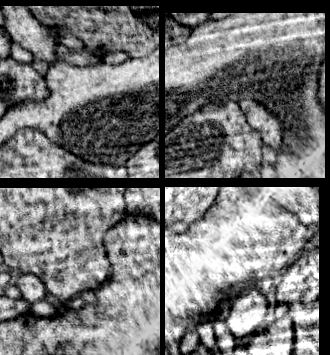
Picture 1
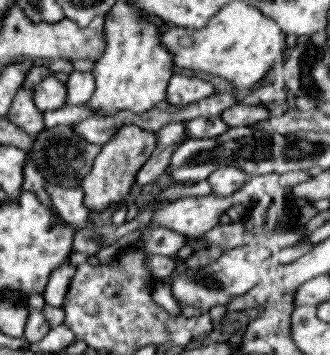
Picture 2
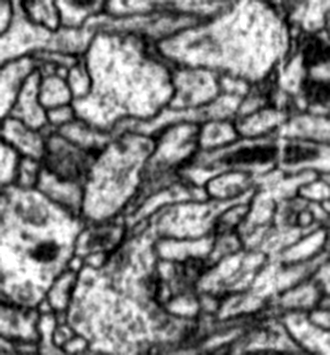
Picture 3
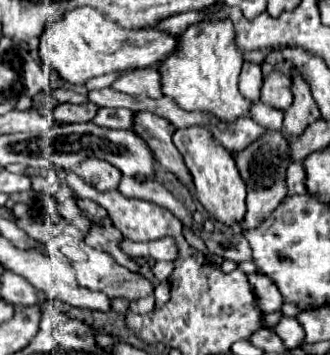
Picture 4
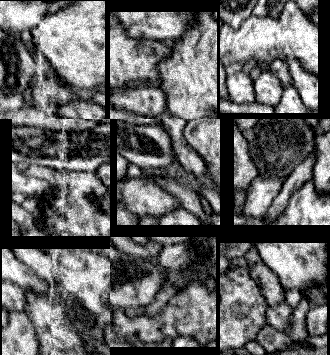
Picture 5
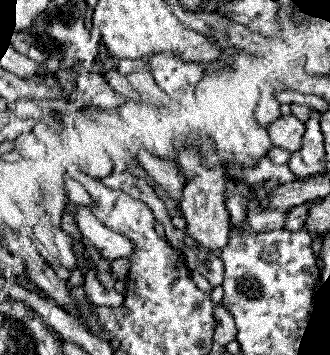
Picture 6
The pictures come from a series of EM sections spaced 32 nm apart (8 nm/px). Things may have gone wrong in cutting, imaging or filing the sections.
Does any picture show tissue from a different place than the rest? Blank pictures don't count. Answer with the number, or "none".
1

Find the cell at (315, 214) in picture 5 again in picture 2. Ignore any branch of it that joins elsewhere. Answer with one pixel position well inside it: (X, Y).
(26, 241)

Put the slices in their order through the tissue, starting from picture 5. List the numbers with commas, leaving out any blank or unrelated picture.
5, 2, 4, 3, 6

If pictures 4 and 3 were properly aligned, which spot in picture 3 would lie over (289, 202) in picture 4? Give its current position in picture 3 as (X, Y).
(37, 197)

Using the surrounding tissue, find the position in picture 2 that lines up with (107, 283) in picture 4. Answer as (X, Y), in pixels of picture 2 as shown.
(228, 284)

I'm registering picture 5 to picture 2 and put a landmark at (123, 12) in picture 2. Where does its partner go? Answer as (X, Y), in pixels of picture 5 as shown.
(212, 34)

